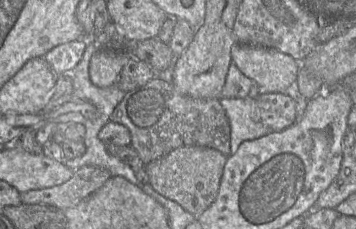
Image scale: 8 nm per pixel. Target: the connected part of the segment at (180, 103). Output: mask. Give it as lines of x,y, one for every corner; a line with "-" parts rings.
157,77
144,85
126,92
123,99
116,105
110,121
125,126
131,136
131,146
137,151
142,162
147,165
161,158
172,150
184,146
202,146
218,150
225,156
230,153
230,124
219,98
194,98
181,94
172,83

